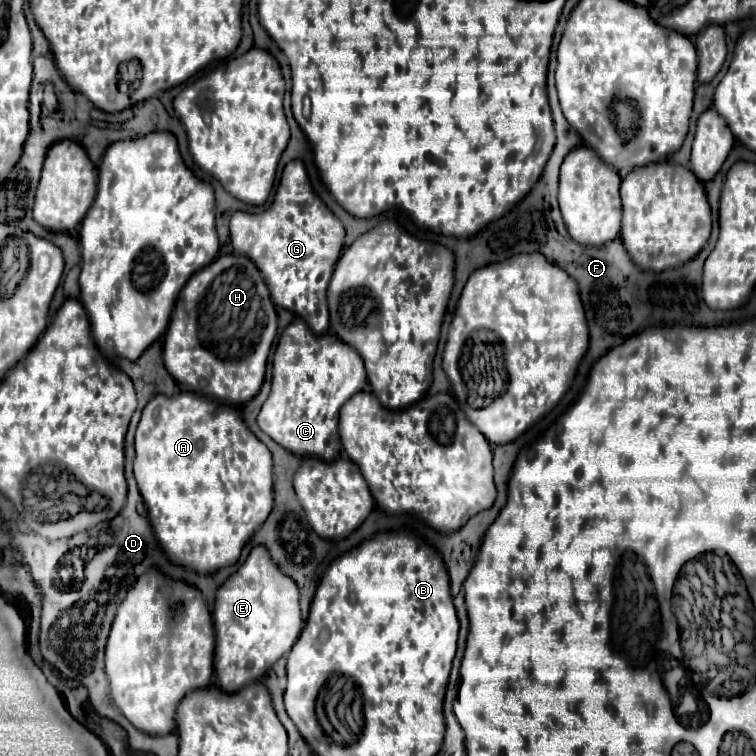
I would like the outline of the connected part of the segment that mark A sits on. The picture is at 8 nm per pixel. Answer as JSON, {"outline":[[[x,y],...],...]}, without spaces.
{"outline":[[[180,392],[176,396],[164,396],[158,394],[150,400],[150,404],[146,404],[146,408],[142,410],[142,418],[138,424],[138,430],[135,433],[135,459],[134,459],[134,477],[138,482],[140,494],[144,498],[144,504],[148,508],[148,518],[150,524],[156,532],[156,538],[160,542],[160,546],[164,548],[164,552],[168,554],[168,558],[174,564],[180,566],[188,566],[194,568],[198,574],[212,574],[218,568],[224,566],[232,566],[238,562],[242,546],[248,542],[248,538],[254,534],[254,530],[268,518],[270,510],[272,510],[272,456],[268,452],[268,448],[250,432],[250,428],[246,428],[240,412],[224,402],[208,402],[204,396],[194,394],[194,392]]]}

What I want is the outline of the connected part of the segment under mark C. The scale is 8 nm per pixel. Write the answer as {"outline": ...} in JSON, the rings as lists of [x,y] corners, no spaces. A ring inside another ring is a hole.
{"outline":[[[296,318],[280,336],[274,362],[272,362],[272,390],[268,400],[264,402],[258,414],[258,426],[264,434],[268,434],[274,442],[294,454],[314,454],[326,462],[334,460],[340,452],[340,438],[338,438],[338,414],[342,404],[360,392],[366,384],[366,370],[362,358],[350,344],[338,340],[336,334],[314,334],[310,332],[308,324],[302,318]]]}

